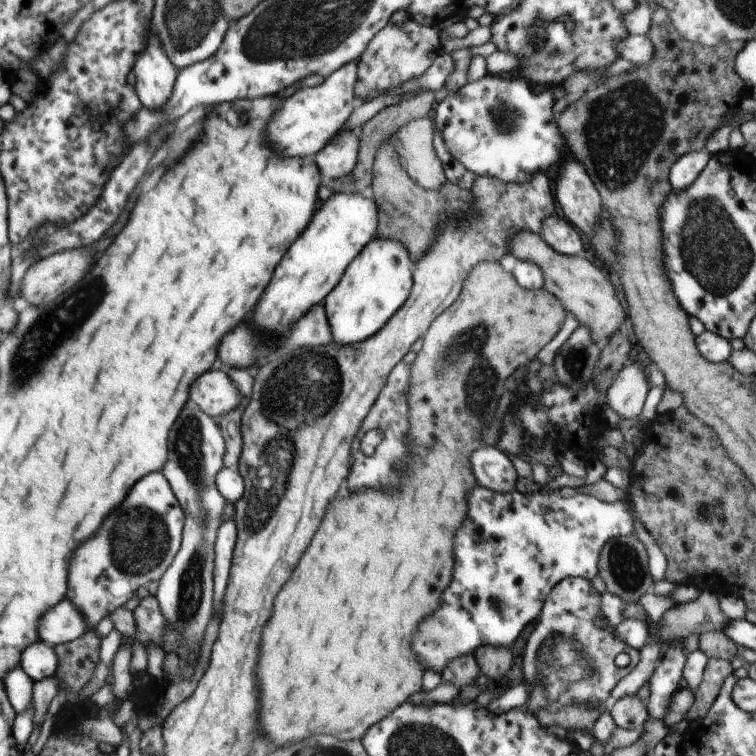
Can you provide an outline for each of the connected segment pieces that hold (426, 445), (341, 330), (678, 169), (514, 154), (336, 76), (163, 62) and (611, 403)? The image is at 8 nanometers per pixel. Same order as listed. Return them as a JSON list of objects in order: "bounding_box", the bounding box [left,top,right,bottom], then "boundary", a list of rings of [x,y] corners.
[{"bounding_box":[258,261,567,746],"boundary":[[[486,261],[475,264],[467,274],[463,289],[446,309],[441,312],[429,329],[422,336],[422,348],[417,353],[415,360],[411,363],[409,376],[409,394],[407,402],[409,410],[409,429],[407,438],[410,443],[414,442],[410,466],[402,472],[400,486],[394,492],[378,492],[376,488],[364,490],[364,492],[350,492],[346,496],[338,496],[330,502],[326,508],[326,516],[314,534],[310,546],[302,554],[292,578],[278,594],[278,600],[274,600],[274,616],[270,624],[266,626],[266,632],[262,634],[262,656],[258,660],[258,682],[262,692],[262,728],[270,736],[270,740],[276,746],[296,744],[308,736],[314,734],[332,734],[340,740],[354,740],[362,738],[362,734],[369,730],[370,726],[379,720],[386,718],[397,706],[406,701],[411,694],[422,690],[422,672],[424,666],[418,662],[412,650],[412,638],[418,630],[418,624],[430,616],[442,600],[442,592],[452,582],[452,570],[454,570],[454,536],[458,528],[462,526],[466,518],[466,496],[476,486],[476,478],[472,478],[470,468],[470,456],[475,450],[482,448],[485,442],[481,433],[488,427],[497,416],[498,402],[504,394],[502,385],[504,381],[520,366],[524,366],[537,358],[537,354],[558,334],[567,312],[562,303],[546,289],[527,289],[514,278],[512,272],[507,272],[499,261]]]},{"bounding_box":[322,239,415,345],"boundary":[[[372,239],[357,257],[346,267],[340,282],[322,301],[333,334],[333,342],[339,345],[361,343],[374,336],[406,302],[413,285],[415,263],[409,255],[405,244],[396,239]]]},{"bounding_box":[669,149,712,189],"boundary":[[[700,149],[682,155],[672,166],[669,172],[671,188],[683,189],[703,171],[709,163],[712,153],[707,149]]]},{"bounding_box":[434,73,566,183],"boundary":[[[487,73],[477,81],[469,81],[438,104],[434,130],[440,133],[450,154],[476,176],[499,178],[505,183],[526,183],[534,173],[545,172],[554,164],[560,166],[566,156],[562,154],[562,136],[552,108],[554,98],[550,90],[532,84],[522,76],[510,80]]]},{"bounding_box":[266,60,358,156],"boundary":[[[358,60],[350,61],[348,66],[342,66],[338,72],[328,76],[322,86],[316,86],[314,90],[304,88],[284,102],[284,108],[272,116],[266,130],[270,144],[274,144],[278,152],[286,152],[286,156],[312,156],[320,152],[337,135],[357,106],[353,93],[357,62]]]},{"bounding_box":[132,30,177,110],"boundary":[[[149,30],[146,48],[137,56],[132,70],[136,75],[134,88],[143,107],[148,110],[164,108],[177,79],[174,67],[156,34]]]},{"bounding_box":[605,362,651,419],"boundary":[[[637,362],[624,365],[608,387],[605,401],[607,406],[622,417],[621,419],[636,418],[651,387],[649,378]]]}]

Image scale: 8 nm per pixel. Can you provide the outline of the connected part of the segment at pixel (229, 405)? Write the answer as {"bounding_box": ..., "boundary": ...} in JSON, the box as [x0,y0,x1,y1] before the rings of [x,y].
{"bounding_box":[190,370,243,421],"boundary":[[[222,370],[202,374],[190,388],[190,400],[194,400],[202,412],[221,421],[243,401],[243,396]]]}

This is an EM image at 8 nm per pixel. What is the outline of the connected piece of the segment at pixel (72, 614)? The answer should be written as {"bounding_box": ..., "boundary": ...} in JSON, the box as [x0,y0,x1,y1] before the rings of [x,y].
{"bounding_box":[38,600,87,646],"boundary":[[[62,600],[58,608],[52,608],[46,616],[42,616],[42,624],[38,624],[38,634],[52,646],[72,642],[87,630],[84,615],[68,600]]]}

